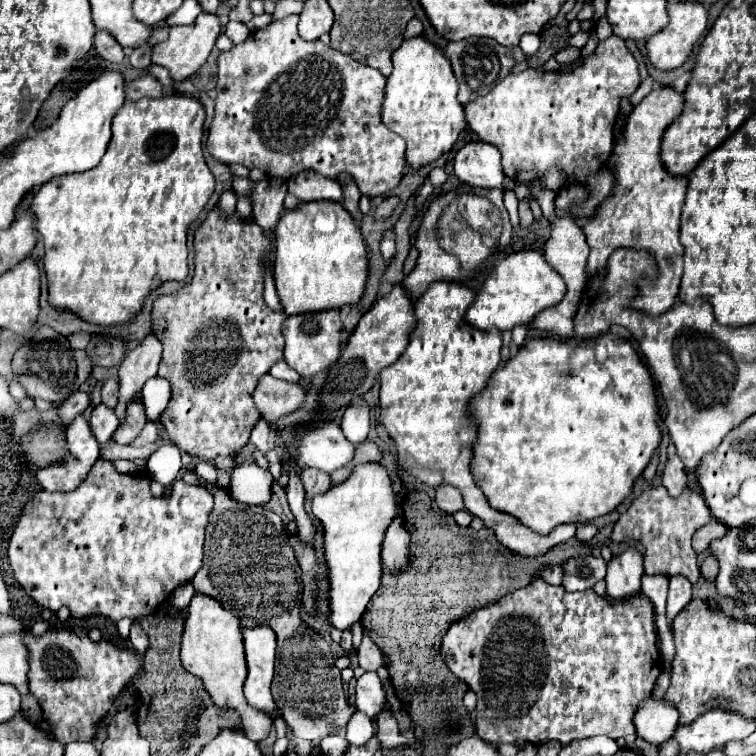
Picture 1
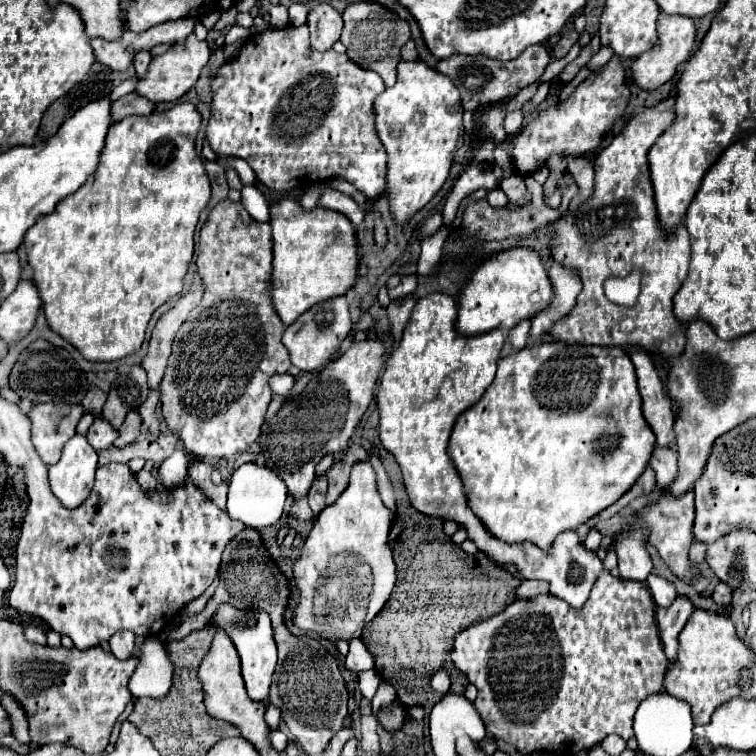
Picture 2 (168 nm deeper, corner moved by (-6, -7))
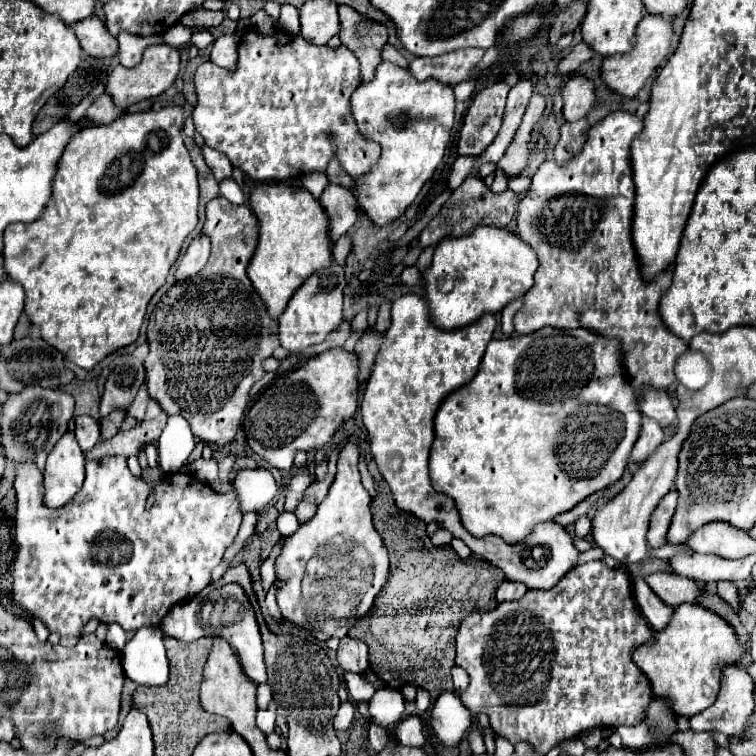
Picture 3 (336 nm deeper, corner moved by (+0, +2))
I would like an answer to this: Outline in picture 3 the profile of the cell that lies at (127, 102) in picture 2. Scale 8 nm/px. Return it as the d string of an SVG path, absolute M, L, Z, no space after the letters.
M102 94L100 98L96 98L92 102L92 106L88 108L88 112L86 112L86 116L94 124L108 124L114 118L120 118L120 114L122 114L122 110L112 102L112 96L110 94Z

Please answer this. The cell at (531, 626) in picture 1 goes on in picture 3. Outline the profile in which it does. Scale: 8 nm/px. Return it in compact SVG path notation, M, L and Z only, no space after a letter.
M602 560L586 562L572 568L550 590L528 590L520 600L502 602L494 610L478 610L464 618L456 636L456 664L468 672L470 686L460 698L472 714L488 714L496 736L512 744L526 740L538 754L594 728L634 726L642 722L652 686L632 662L632 652L652 634L632 598L630 574L624 568L608 568Z

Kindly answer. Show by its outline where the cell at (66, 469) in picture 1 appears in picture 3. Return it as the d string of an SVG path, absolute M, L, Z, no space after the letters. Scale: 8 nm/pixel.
M68 430L48 454L44 470L44 502L50 508L64 506L84 482L84 452Z

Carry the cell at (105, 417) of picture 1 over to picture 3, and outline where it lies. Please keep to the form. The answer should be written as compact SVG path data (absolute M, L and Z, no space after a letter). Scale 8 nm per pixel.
M78 416L76 426L74 426L74 434L78 438L80 448L84 452L88 452L100 440L100 424L98 424L98 420L94 420L90 416Z

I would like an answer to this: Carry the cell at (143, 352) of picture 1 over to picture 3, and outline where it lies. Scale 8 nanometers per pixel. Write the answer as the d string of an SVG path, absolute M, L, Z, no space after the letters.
M198 234L180 260L180 266L178 266L176 276L174 276L176 282L184 282L184 280L196 276L206 266L208 256L210 256L210 240L202 234Z

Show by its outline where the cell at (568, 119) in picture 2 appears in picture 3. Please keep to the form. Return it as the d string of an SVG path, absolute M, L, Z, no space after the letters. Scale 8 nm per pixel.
M578 74L566 84L566 88L562 92L562 98L564 98L564 110L562 110L564 120L568 124L578 122L578 120L586 118L588 112L594 110L596 88L594 88L594 84L588 76Z

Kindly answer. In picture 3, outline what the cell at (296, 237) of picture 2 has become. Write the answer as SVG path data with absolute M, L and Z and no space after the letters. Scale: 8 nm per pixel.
M284 182L254 186L248 204L260 224L260 240L250 260L248 276L264 300L268 314L276 320L302 282L334 262L332 240L328 238L328 214L320 210L318 200L306 188Z

